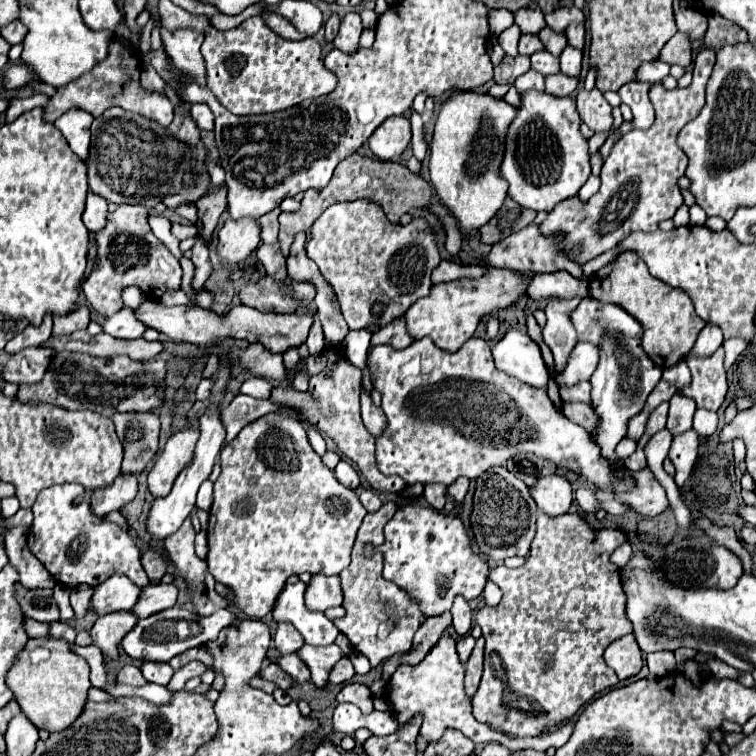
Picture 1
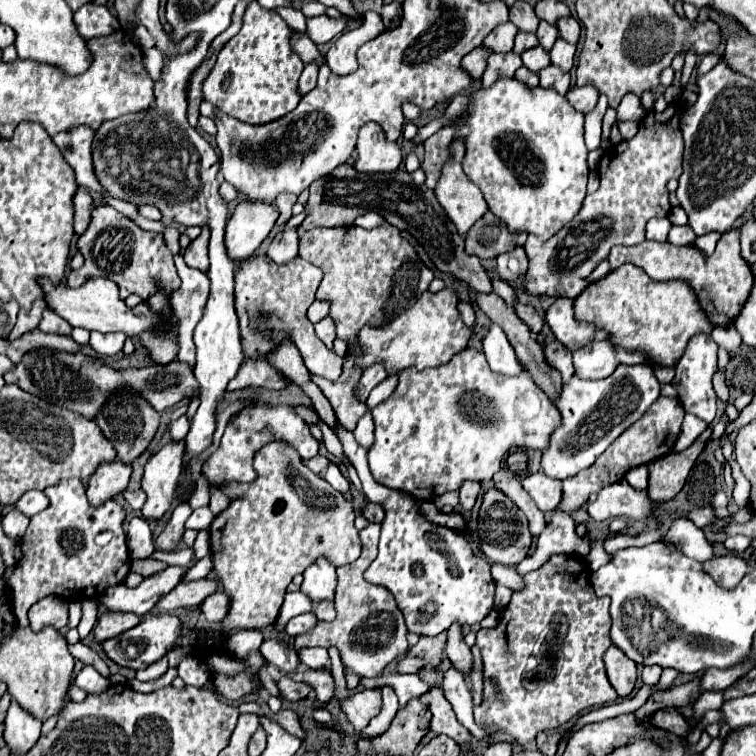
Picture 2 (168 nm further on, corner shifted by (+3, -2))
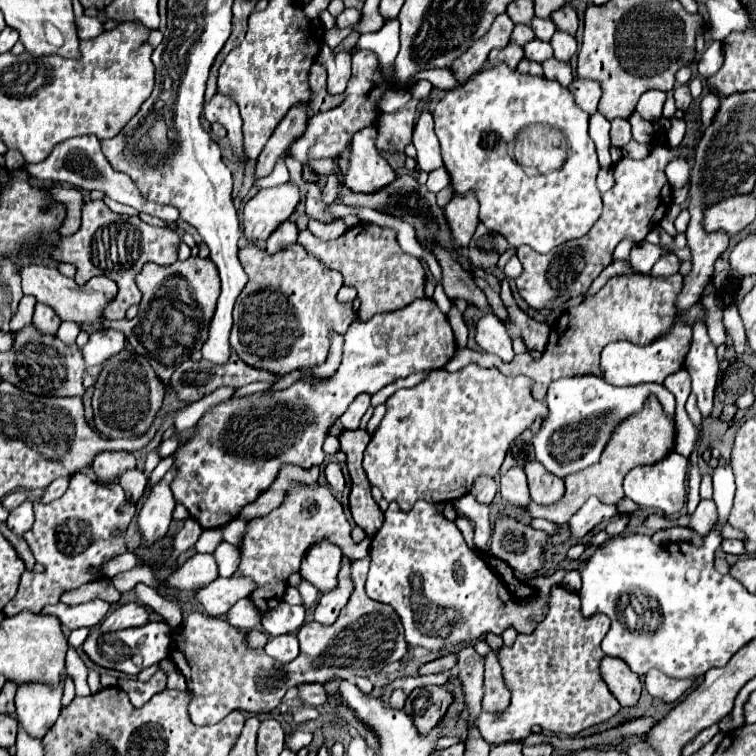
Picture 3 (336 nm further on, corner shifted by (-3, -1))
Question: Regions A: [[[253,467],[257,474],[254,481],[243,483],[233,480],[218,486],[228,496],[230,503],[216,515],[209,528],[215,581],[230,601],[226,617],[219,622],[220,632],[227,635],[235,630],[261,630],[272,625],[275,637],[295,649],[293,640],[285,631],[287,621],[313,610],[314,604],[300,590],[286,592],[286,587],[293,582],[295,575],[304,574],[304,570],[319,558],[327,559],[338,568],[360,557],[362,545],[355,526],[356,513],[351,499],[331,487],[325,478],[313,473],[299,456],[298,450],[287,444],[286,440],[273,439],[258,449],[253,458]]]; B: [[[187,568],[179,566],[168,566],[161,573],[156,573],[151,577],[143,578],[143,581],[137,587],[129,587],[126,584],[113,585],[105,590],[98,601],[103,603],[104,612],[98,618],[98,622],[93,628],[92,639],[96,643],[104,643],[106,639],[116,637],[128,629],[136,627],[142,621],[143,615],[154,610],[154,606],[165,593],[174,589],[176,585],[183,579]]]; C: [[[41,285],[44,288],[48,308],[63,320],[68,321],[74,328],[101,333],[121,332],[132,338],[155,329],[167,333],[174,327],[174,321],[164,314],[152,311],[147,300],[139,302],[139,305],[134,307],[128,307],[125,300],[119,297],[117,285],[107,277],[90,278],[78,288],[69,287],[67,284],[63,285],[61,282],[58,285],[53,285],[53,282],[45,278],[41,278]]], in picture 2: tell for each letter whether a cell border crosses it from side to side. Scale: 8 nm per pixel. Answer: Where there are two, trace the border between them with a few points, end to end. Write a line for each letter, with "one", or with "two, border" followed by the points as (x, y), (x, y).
A: two, border (286, 592), (279, 609), (273, 625)
B: two, border (104, 611), (134, 612), (141, 618)
C: one

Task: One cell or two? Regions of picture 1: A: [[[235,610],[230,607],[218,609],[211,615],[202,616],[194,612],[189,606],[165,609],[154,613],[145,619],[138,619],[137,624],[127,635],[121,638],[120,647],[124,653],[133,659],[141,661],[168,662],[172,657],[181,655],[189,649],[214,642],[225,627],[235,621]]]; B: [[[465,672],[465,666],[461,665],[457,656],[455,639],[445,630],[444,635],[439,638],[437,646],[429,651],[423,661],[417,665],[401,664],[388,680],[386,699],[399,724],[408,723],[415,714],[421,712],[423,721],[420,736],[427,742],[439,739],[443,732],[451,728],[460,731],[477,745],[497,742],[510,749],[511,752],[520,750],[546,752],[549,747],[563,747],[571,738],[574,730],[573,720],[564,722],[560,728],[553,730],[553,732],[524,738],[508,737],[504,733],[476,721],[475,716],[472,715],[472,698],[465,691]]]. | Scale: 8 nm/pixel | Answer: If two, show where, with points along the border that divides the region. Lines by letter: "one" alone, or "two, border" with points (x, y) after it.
A: one
B: one

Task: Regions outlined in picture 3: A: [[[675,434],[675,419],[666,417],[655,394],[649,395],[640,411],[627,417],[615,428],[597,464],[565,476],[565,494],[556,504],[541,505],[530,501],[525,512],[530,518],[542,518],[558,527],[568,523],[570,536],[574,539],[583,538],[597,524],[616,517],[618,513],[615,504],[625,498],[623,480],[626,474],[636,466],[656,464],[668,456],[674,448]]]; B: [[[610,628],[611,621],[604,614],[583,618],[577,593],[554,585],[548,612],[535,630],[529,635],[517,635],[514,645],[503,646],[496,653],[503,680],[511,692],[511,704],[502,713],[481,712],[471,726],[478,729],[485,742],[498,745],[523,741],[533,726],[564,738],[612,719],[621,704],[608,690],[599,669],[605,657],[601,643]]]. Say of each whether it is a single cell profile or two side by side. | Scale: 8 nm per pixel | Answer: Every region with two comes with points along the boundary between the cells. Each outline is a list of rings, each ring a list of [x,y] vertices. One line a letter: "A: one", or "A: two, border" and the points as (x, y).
A: two, border (614, 505), (604, 503), (591, 496), (567, 522)
B: one

